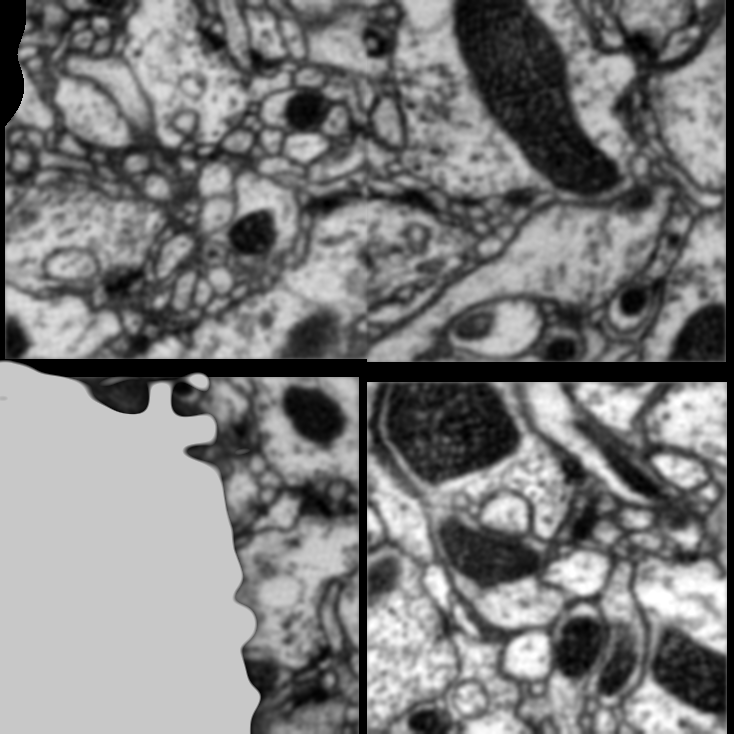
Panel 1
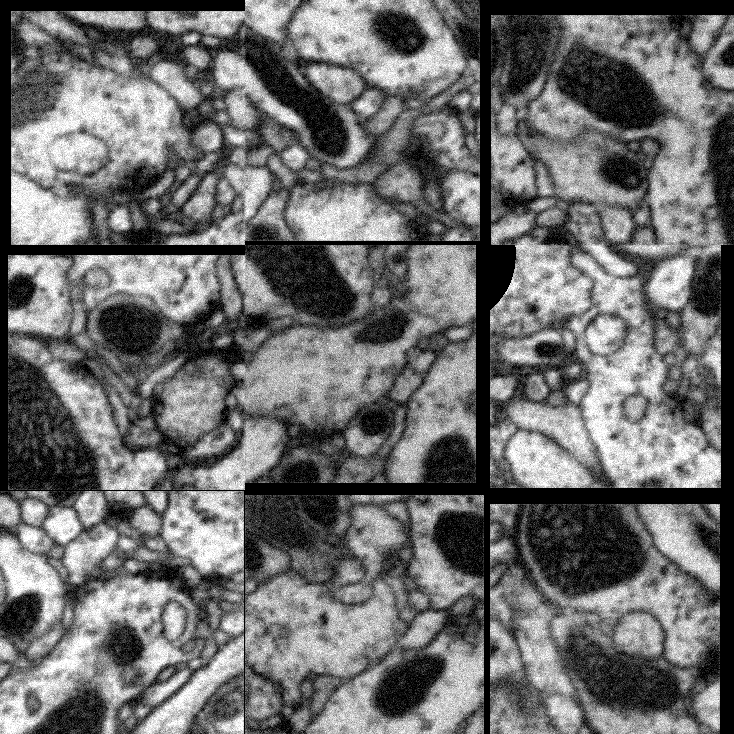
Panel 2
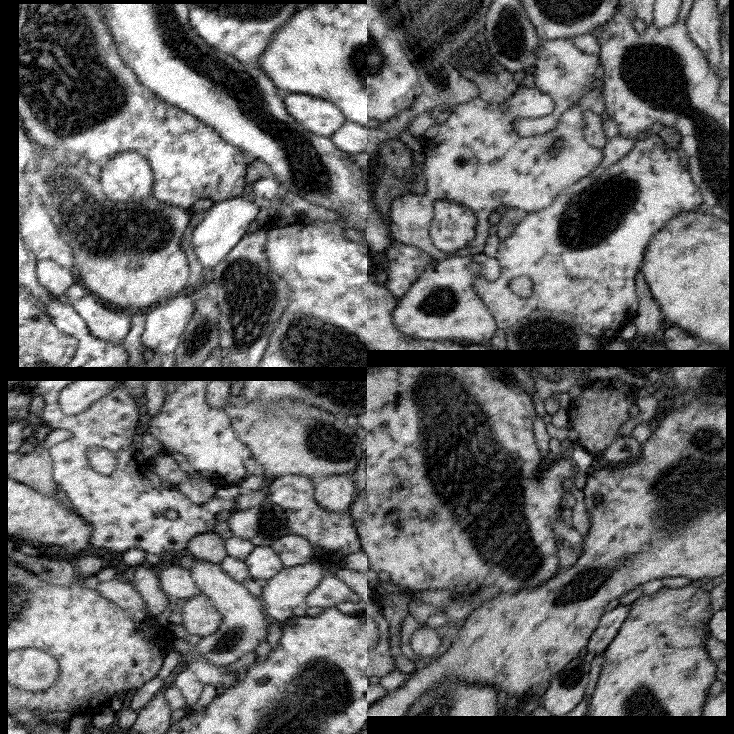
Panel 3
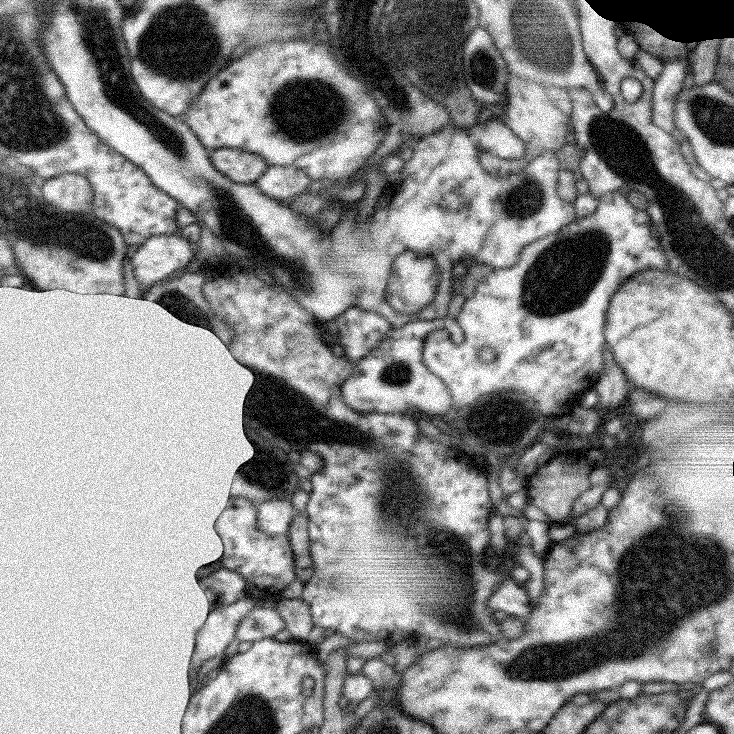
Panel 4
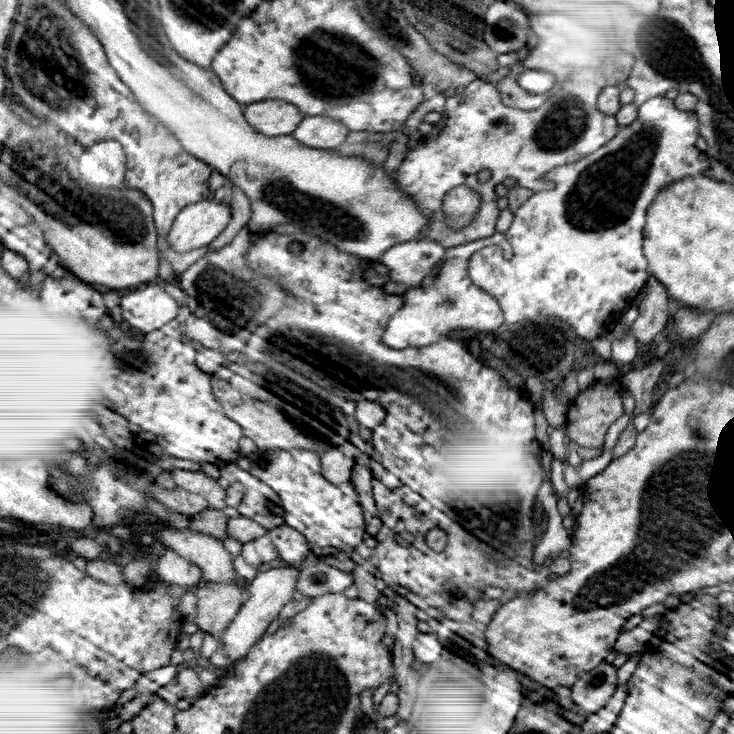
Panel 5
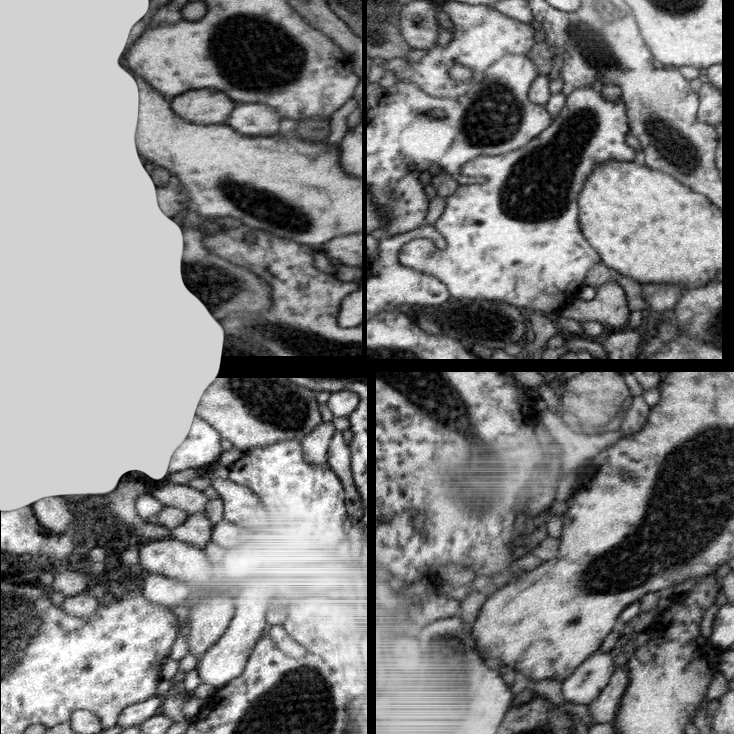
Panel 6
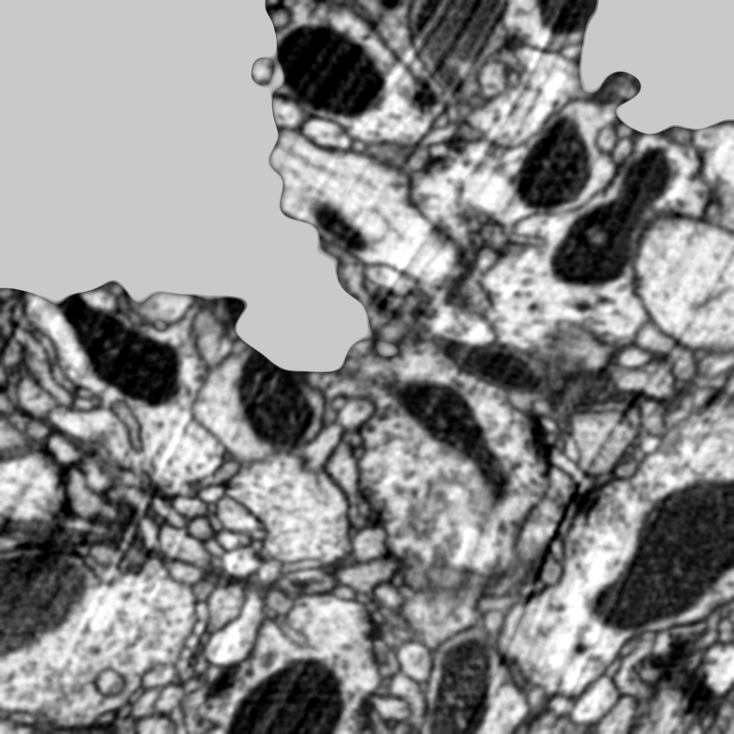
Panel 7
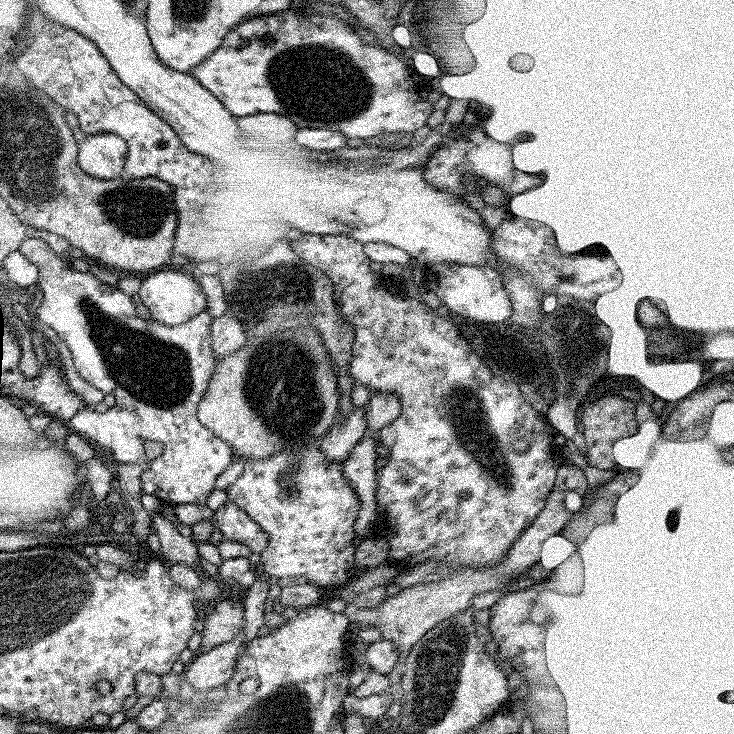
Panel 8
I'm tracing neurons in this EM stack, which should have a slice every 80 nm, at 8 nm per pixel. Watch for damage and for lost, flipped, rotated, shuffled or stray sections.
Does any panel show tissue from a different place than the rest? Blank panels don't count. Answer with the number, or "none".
none

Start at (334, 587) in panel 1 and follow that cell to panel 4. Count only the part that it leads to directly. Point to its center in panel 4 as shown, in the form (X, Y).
(612, 390)

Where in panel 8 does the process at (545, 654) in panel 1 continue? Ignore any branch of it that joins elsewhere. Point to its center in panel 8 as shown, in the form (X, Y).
(170, 297)

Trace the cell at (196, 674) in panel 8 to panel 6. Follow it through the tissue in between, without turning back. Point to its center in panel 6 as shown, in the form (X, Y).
(224, 661)

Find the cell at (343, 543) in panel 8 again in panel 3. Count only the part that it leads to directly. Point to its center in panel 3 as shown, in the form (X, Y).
(334, 533)

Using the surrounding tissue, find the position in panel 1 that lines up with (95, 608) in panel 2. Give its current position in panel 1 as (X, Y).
(335, 222)

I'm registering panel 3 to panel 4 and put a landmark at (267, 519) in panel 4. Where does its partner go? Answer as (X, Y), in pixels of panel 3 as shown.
(331, 489)

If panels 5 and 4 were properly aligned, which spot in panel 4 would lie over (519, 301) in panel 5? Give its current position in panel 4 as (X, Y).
(469, 385)

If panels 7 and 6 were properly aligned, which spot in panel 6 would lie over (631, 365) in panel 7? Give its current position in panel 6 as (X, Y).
(587, 300)

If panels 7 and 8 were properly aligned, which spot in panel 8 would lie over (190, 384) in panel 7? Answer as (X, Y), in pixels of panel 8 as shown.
(200, 384)

